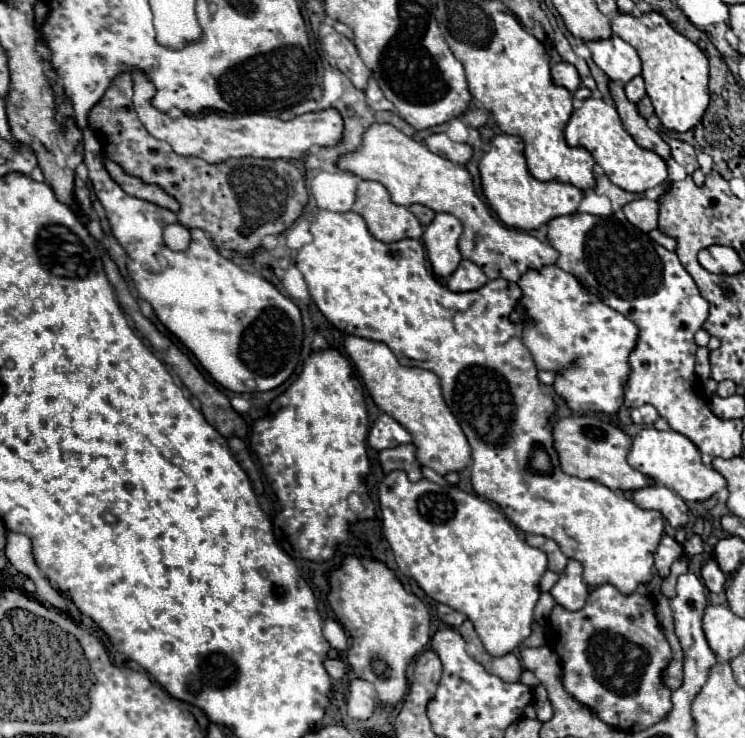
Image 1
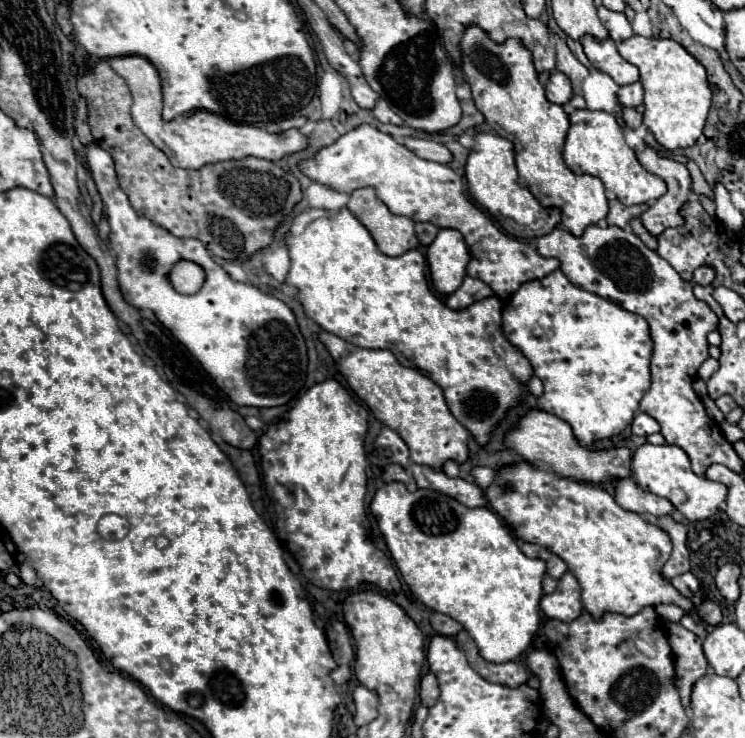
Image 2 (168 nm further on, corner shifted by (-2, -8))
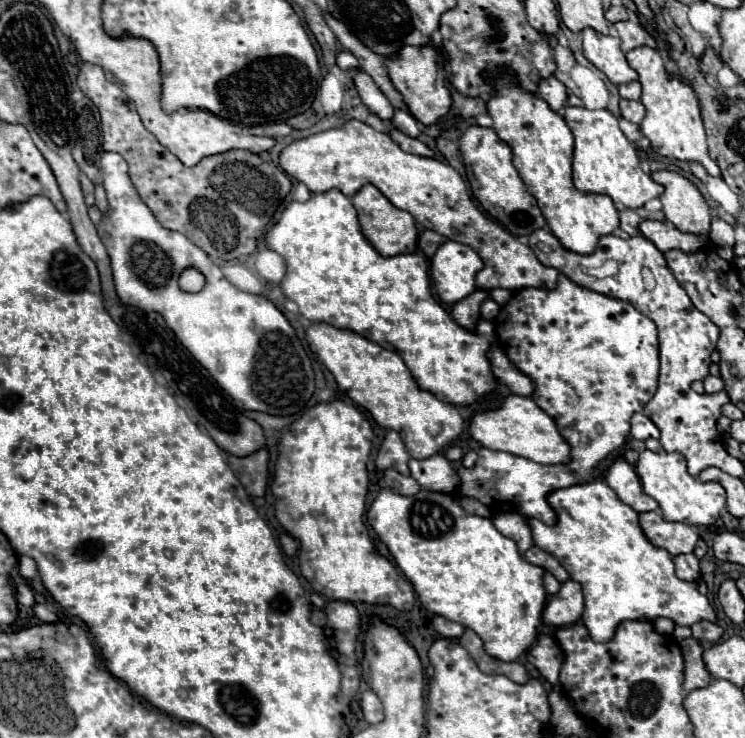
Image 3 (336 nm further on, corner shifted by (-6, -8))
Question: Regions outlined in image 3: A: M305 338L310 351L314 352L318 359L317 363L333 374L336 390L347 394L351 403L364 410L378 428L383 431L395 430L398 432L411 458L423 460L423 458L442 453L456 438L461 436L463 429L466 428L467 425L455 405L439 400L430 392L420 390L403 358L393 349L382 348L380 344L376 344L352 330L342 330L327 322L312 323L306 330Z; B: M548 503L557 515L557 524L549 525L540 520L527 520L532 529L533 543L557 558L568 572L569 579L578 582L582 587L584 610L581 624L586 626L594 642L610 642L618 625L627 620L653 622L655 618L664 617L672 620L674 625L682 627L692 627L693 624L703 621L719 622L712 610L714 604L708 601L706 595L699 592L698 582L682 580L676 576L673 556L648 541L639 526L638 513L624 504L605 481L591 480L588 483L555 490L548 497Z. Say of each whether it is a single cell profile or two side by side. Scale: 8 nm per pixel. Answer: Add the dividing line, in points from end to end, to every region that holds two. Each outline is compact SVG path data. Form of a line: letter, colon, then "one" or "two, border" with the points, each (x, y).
A: one
B: one

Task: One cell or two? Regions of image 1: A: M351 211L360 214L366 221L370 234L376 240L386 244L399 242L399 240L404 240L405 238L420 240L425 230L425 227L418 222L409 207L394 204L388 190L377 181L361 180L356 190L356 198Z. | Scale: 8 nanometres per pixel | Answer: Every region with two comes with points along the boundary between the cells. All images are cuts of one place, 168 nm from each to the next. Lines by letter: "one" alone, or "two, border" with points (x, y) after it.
A: one

